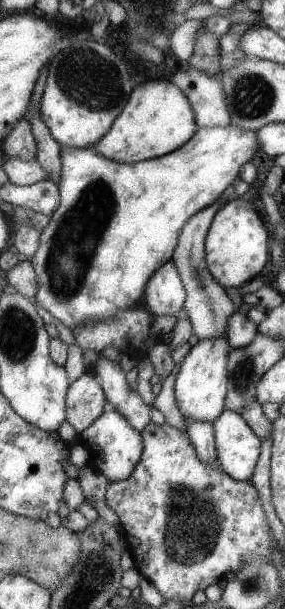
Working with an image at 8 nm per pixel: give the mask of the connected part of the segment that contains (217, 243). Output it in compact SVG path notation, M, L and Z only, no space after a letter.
M231 199L222 205L212 217L205 234L205 261L222 288L238 288L248 280L259 276L268 260L268 234L266 228L248 201Z

